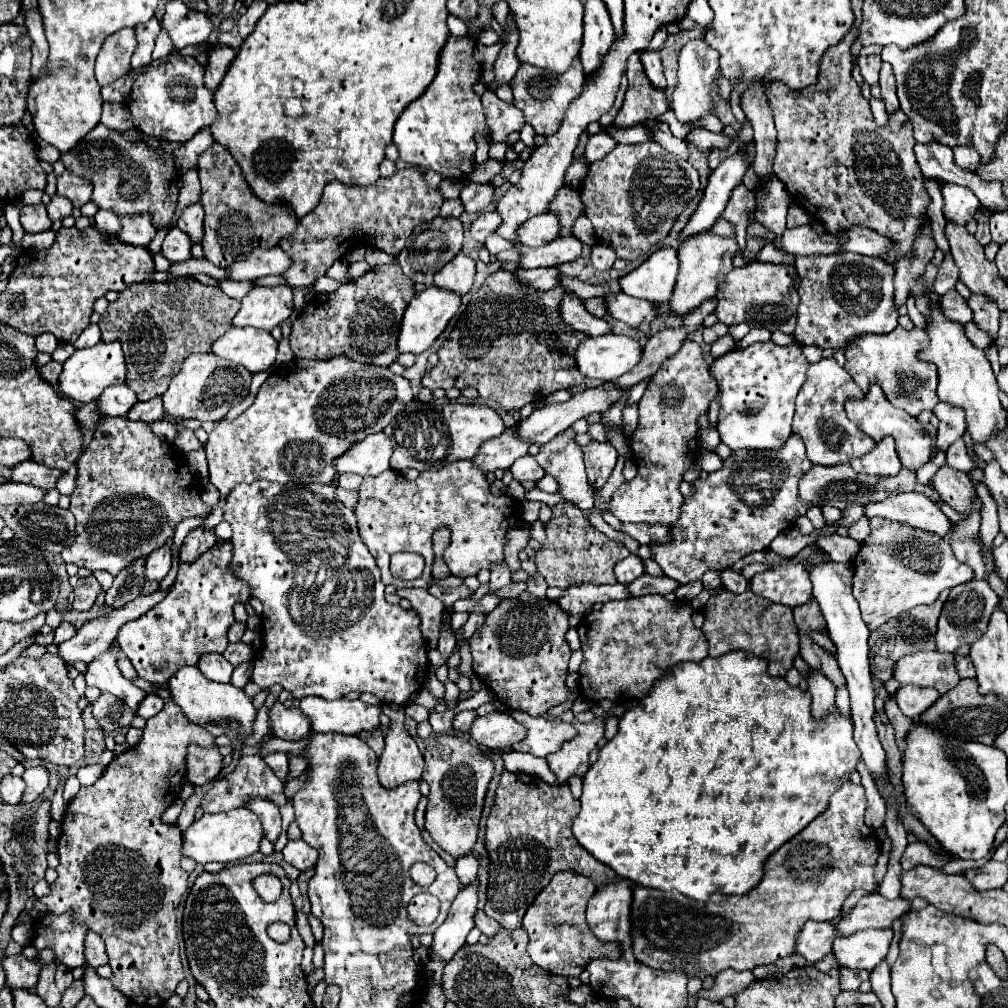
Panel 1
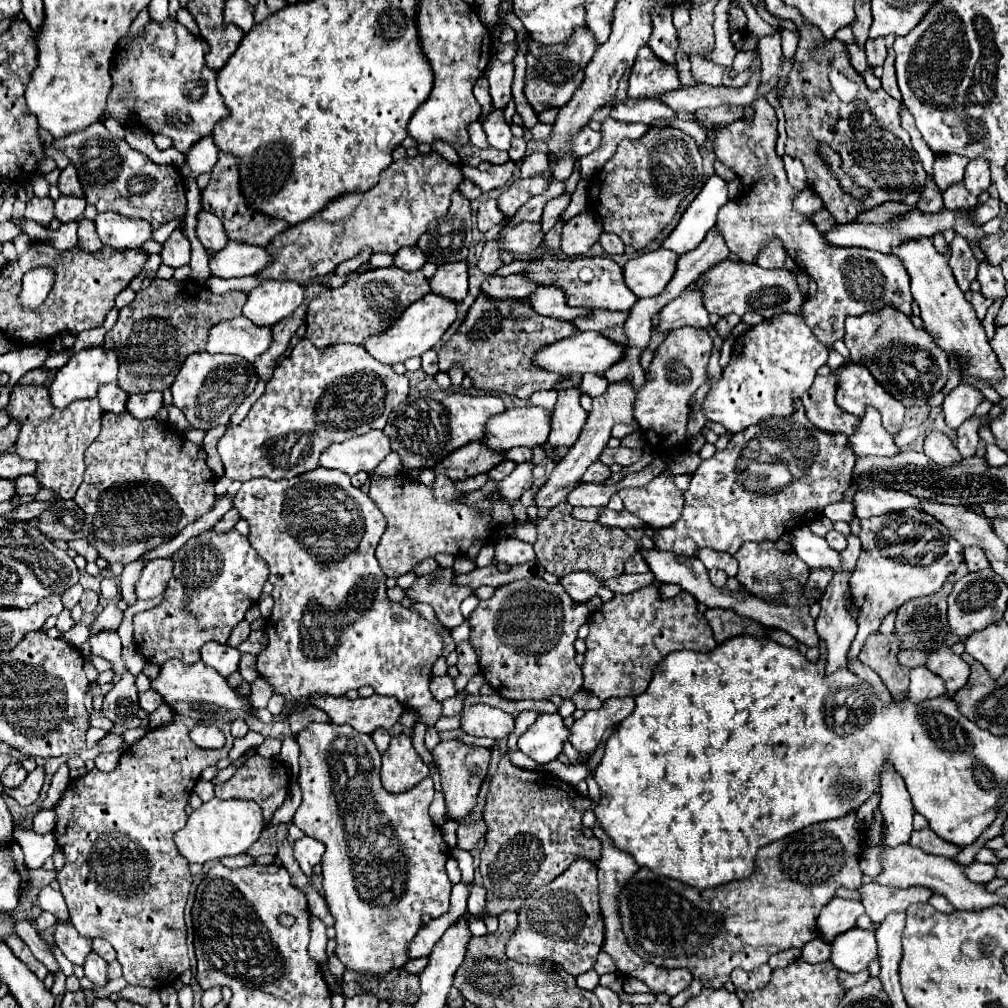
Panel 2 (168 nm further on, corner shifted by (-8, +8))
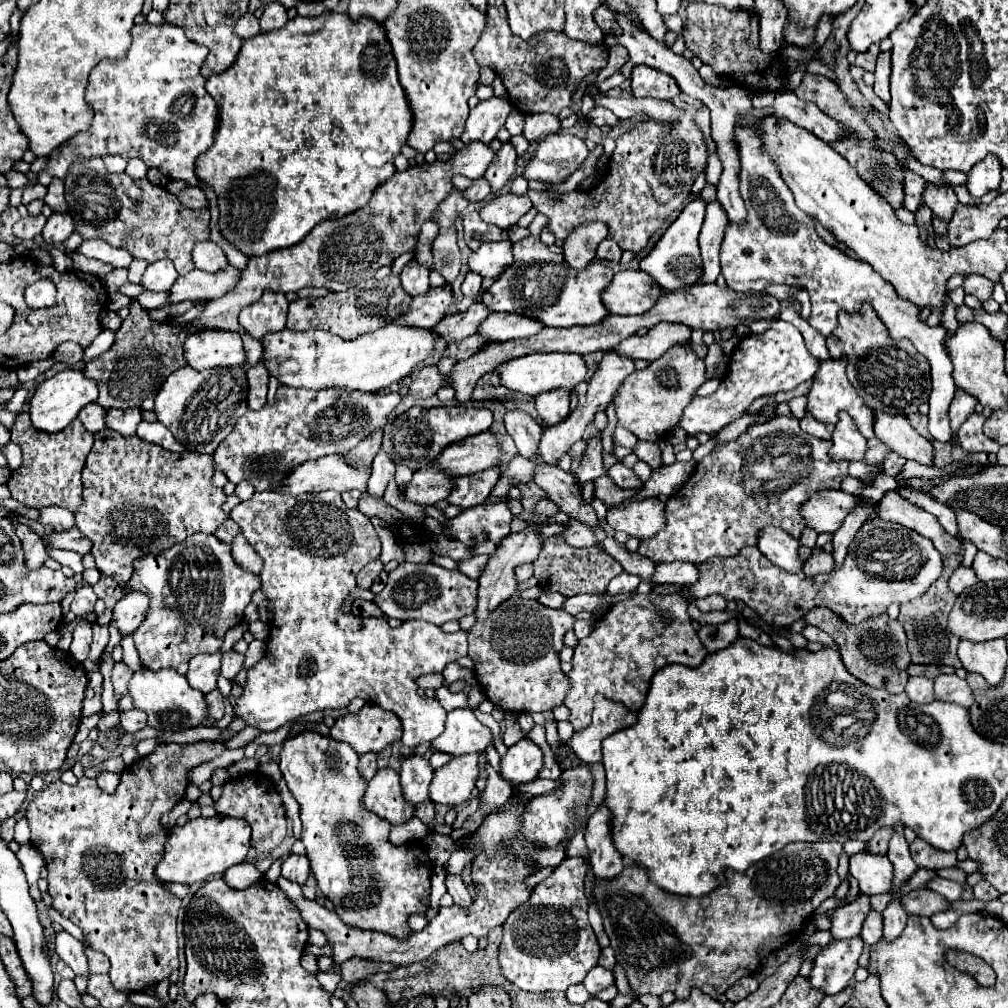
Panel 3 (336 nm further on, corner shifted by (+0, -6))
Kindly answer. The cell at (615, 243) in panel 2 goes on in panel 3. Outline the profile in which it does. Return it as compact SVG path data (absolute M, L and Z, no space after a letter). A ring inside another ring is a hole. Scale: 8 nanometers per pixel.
M603 240L597 248L597 258L607 264L617 264L621 258L621 248L615 246L613 240Z

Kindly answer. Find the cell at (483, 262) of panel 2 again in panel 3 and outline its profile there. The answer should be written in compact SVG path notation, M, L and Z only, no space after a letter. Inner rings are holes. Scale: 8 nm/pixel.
M467 272L465 280L463 280L463 286L461 286L463 294L465 294L465 296L475 296L475 294L479 292L479 288L481 288L481 282L483 282L483 276L481 276L481 274L471 274L471 272Z

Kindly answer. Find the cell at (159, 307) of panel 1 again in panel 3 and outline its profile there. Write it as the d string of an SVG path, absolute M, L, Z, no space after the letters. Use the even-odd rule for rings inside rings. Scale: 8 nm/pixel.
M137 300L129 306L129 316L121 322L121 328L115 332L115 342L109 352L93 358L85 366L85 376L97 380L99 384L99 404L103 408L139 408L143 400L155 398L159 386L173 374L177 368L185 366L183 342L189 334L195 334L197 328L193 324L173 324L169 320L157 322L151 320L149 310L143 308ZM141 352L151 352L143 356Z

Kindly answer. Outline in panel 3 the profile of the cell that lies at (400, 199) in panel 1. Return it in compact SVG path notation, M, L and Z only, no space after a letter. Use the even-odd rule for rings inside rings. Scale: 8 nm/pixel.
M471 142L451 156L449 162L433 162L411 166L405 172L395 172L391 180L383 182L371 202L365 208L359 208L343 218L323 220L317 224L299 244L267 252L263 256L253 256L247 262L247 268L241 274L239 284L221 298L209 300L205 312L193 320L193 324L203 330L237 330L243 336L247 350L247 364L253 366L263 354L259 340L253 340L239 326L239 312L257 302L265 290L271 292L299 292L301 288L329 288L331 292L343 292L351 286L357 286L363 280L369 280L377 268L391 266L395 258L409 252L417 244L421 224L433 220L439 202L451 194L453 174L463 174L471 178L481 178L495 158L495 150L483 142Z

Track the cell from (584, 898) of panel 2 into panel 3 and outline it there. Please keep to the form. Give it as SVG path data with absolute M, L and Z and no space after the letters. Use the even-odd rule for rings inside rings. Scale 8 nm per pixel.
M565 858L547 880L535 886L531 898L505 920L499 964L503 976L521 990L565 992L569 986L581 984L587 972L597 966L601 948L587 922L589 900L585 896L585 874L583 858Z

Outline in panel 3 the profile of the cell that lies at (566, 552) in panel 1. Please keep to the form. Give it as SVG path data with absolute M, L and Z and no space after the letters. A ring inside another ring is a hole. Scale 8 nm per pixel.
M549 536L543 542L541 554L533 562L535 578L539 580L541 590L561 592L567 596L575 594L601 594L607 590L607 584L623 572L623 566L611 558L601 546L589 546L589 548L575 548L563 542L561 536Z

